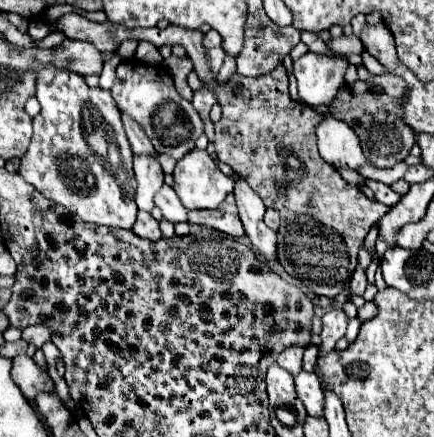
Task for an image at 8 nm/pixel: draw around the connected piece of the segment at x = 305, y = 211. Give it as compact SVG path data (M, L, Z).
M169 25L167 29L159 31L153 29L133 29L133 39L141 41L147 39L155 47L161 45L183 45L187 55L191 57L197 75L207 87L213 87L219 105L223 107L223 117L215 123L215 151L219 161L227 163L231 169L241 173L251 189L263 199L265 207L279 211L281 227L277 229L277 261L283 269L297 281L301 281L307 289L311 289L319 297L335 297L345 291L351 283L353 271L357 267L357 253L363 245L365 235L369 229L389 211L389 207L367 199L357 187L349 185L341 179L335 167L329 167L317 151L317 137L315 125L321 123L323 115L315 113L311 107L291 101L287 91L287 71L285 67L277 67L275 71L261 75L261 77L241 77L233 75L227 85L219 85L211 79L207 61L205 61L205 47L201 45L203 33L199 29L185 29Z

